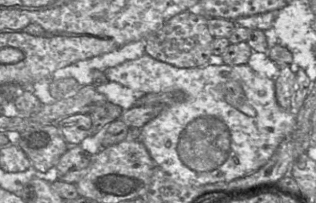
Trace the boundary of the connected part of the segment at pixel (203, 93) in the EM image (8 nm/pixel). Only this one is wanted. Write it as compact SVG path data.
M148 54L104 71L108 80L142 94L179 92L180 99L169 105L141 128L140 141L155 164L175 182L204 185L231 181L263 166L296 124L294 111L282 109L275 96L275 81L261 77L248 65L227 65L213 60L202 67L179 68Z

